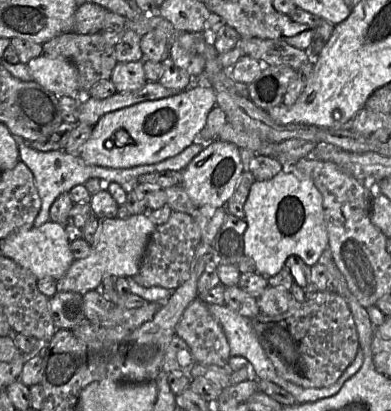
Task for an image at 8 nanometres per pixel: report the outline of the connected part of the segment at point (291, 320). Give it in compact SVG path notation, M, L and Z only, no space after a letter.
M318 291L304 302L294 300L283 314L269 316L260 312L251 321L260 344L280 376L304 388L322 388L334 384L353 362L360 347L351 309L335 291Z

